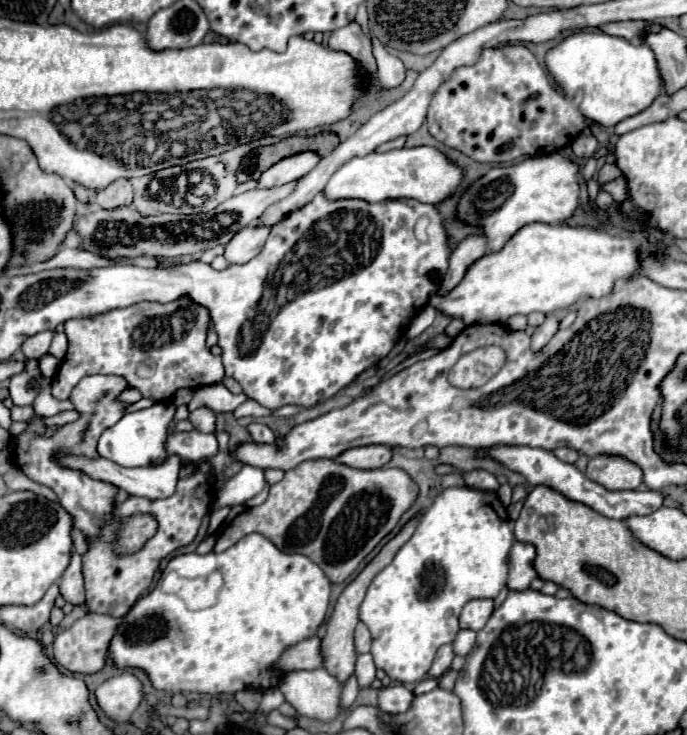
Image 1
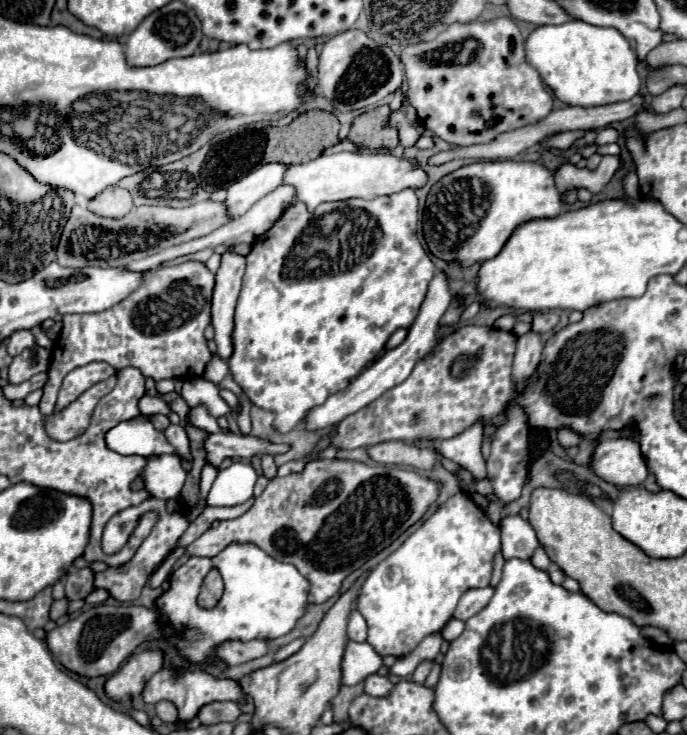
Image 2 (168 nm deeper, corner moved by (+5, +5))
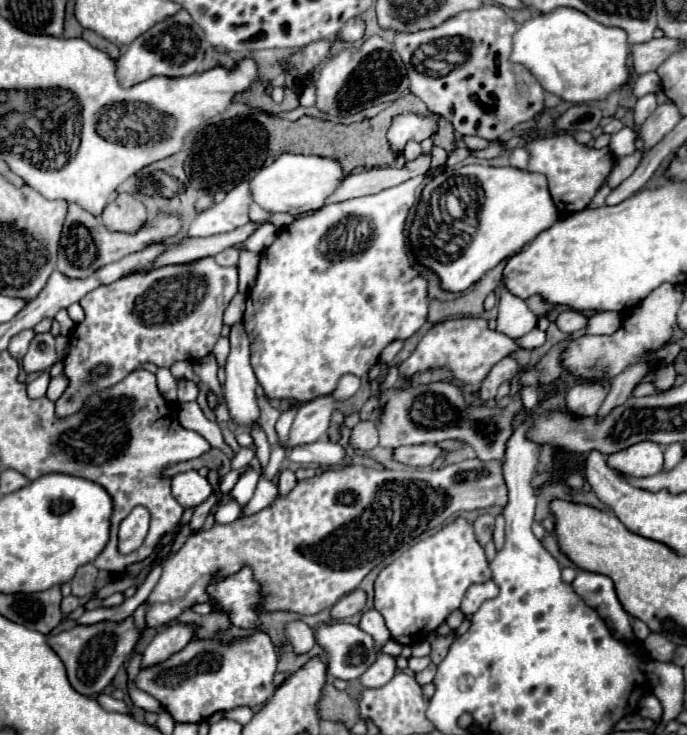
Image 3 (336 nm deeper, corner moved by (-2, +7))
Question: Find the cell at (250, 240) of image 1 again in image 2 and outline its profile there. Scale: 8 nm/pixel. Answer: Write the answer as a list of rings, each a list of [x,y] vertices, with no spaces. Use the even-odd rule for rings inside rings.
[[[230,246],[222,254],[222,264],[216,272],[216,288],[212,296],[212,326],[216,330],[214,340],[218,344],[218,354],[222,360],[232,354],[232,316],[244,276],[244,266],[246,258]]]

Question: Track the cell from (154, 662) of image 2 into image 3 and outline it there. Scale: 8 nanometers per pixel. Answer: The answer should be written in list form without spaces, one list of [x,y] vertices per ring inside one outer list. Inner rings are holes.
[[[169,624],[161,628],[161,632],[151,640],[151,644],[143,652],[143,668],[155,666],[167,660],[171,654],[183,650],[195,638],[195,624]]]

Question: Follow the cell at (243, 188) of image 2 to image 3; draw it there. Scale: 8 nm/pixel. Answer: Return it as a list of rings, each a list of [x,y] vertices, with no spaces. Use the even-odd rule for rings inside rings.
[[[247,182],[239,184],[225,196],[223,202],[195,216],[195,220],[189,226],[189,236],[213,236],[213,234],[231,232],[239,226],[245,226],[249,222],[247,212],[251,202],[253,200]]]

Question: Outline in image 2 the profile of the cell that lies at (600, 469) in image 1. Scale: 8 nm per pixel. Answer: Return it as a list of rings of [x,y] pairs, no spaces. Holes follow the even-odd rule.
[[[626,436],[600,440],[594,448],[590,468],[596,476],[614,486],[638,486],[648,476],[638,442]]]

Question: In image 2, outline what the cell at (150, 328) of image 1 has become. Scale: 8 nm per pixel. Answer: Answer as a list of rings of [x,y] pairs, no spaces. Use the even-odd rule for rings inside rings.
[[[200,262],[158,266],[148,272],[134,294],[114,308],[96,314],[66,314],[62,318],[64,326],[60,338],[52,350],[52,364],[48,368],[40,410],[50,414],[66,374],[90,362],[108,362],[116,370],[134,366],[144,378],[154,378],[156,382],[202,376],[212,360],[204,338],[204,328],[210,324],[212,288],[214,274]]]

